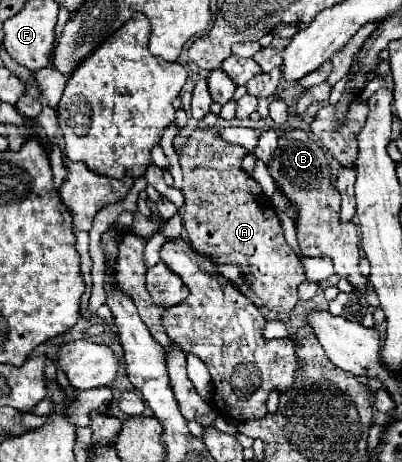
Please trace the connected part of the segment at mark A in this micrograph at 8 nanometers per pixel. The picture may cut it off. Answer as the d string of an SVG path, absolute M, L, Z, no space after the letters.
M195 129L191 137L187 137L185 145L179 149L179 163L183 169L183 195L185 195L185 213L183 213L183 225L189 235L189 241L193 247L217 263L239 263L243 267L243 275L247 283L255 289L255 293L263 299L291 299L293 293L283 287L299 287L301 281L305 281L303 263L295 255L295 251L287 245L283 237L283 229L279 225L279 219L273 211L273 205L267 197L263 197L261 187L241 169L241 161L247 155L247 149L241 145L227 143L219 129Z

